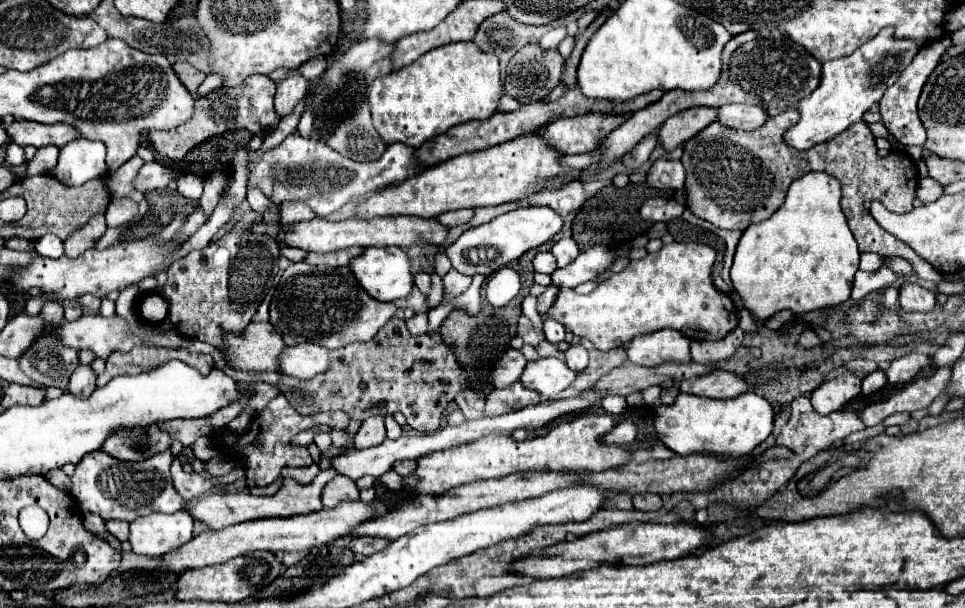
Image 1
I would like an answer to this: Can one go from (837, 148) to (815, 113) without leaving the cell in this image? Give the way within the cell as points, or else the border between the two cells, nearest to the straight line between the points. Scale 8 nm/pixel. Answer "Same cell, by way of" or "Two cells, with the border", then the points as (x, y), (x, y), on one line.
Two cells, with the border (790, 148), (798, 151), (810, 150), (816, 145), (832, 140), (841, 132), (846, 132), (853, 124), (863, 121)

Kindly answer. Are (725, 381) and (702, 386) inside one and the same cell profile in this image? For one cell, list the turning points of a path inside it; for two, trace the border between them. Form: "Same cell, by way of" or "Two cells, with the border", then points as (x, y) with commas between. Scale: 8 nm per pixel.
Same cell, by way of (720, 386)

